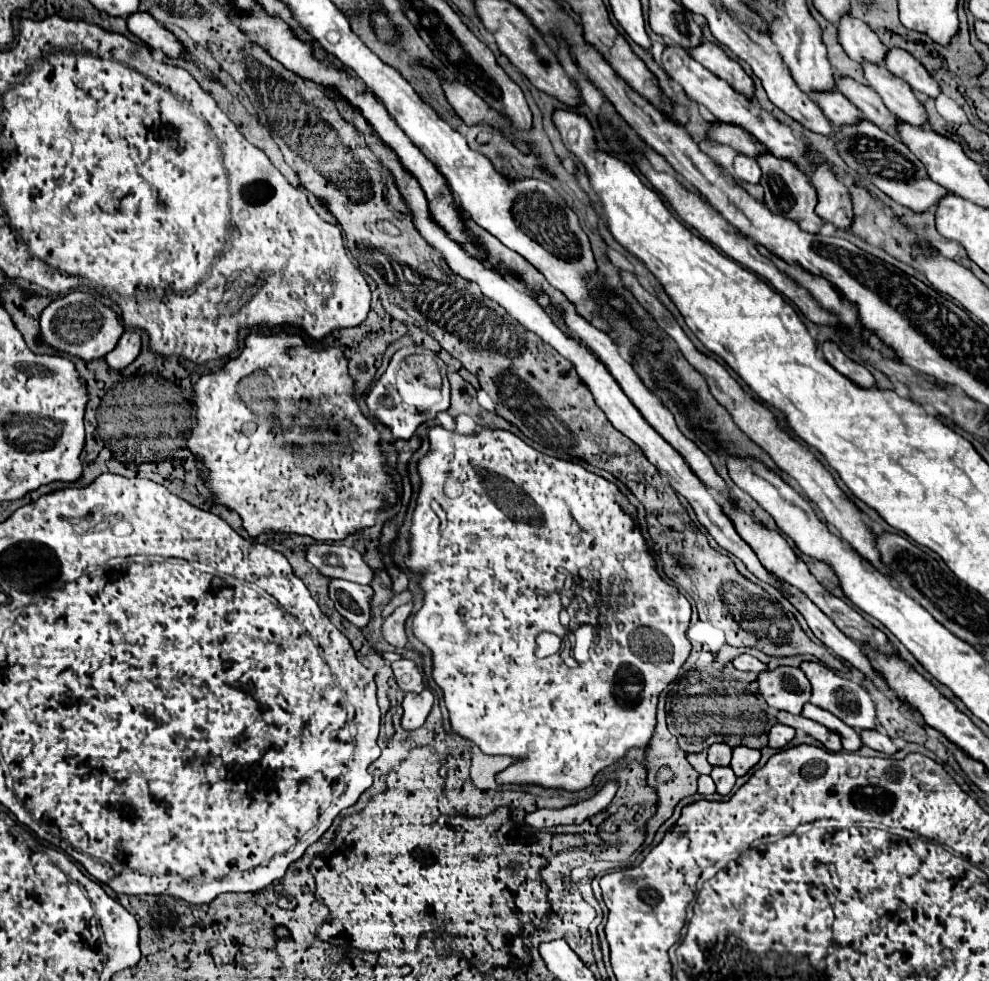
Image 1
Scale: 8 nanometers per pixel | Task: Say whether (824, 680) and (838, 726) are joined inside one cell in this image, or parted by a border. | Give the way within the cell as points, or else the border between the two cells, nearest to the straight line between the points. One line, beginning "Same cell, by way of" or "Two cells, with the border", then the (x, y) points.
Two cells, with the border (810, 703), (819, 706), (819, 709), (827, 710), (827, 713), (832, 713), (835, 717), (840, 718), (842, 722), (851, 726), (851, 729), (859, 731)

